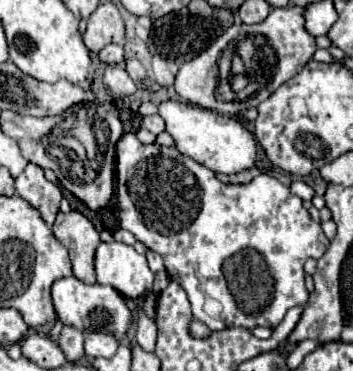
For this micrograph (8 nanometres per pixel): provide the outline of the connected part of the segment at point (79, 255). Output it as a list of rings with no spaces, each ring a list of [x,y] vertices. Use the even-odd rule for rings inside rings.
[[[70,210],[68,214],[60,212],[56,216],[52,230],[58,242],[70,254],[74,276],[86,284],[96,284],[94,254],[100,244],[100,236],[94,230],[92,222],[84,214]]]

